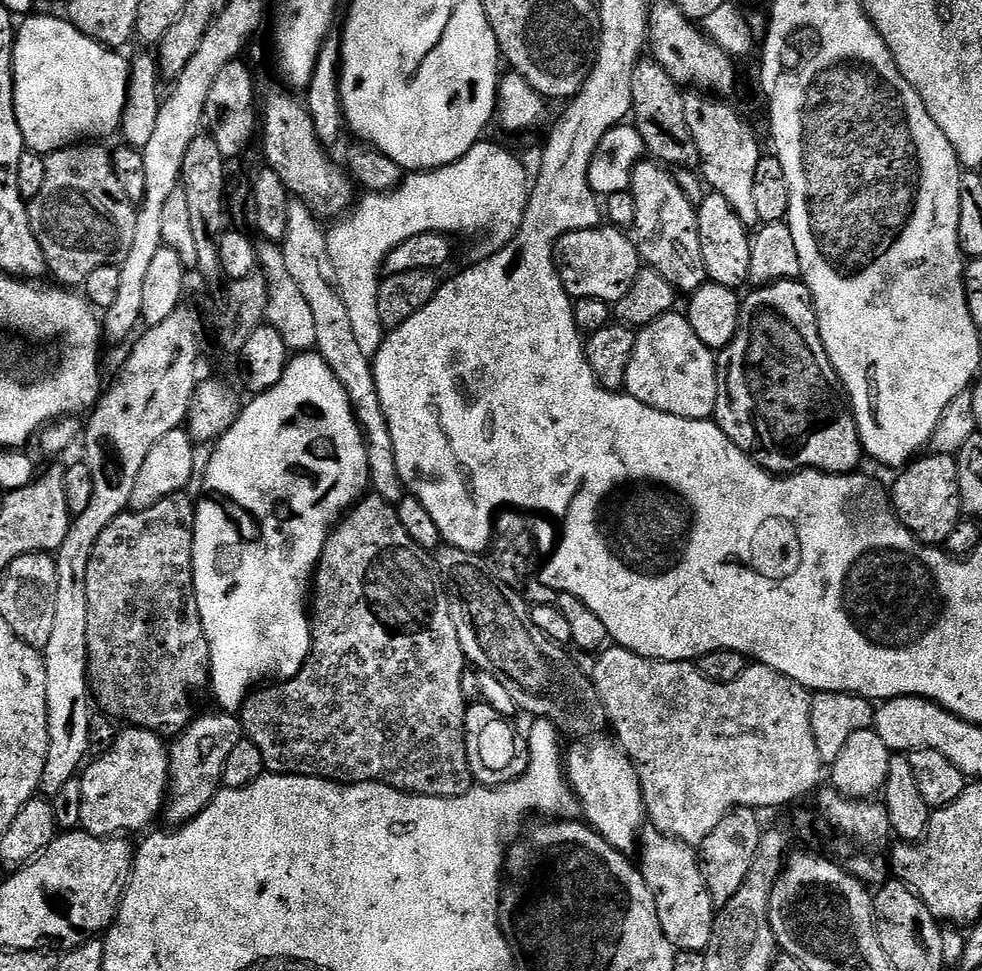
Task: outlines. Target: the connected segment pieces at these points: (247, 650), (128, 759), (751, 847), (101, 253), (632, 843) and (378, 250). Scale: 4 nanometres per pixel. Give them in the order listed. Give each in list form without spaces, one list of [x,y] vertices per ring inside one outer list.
[[[309,350],[296,355],[293,355],[288,361],[286,370],[282,374],[282,382],[278,382],[278,386],[274,386],[270,390],[261,392],[251,397],[252,401],[245,403],[241,407],[240,415],[230,426],[230,430],[225,432],[219,440],[215,441],[213,458],[210,460],[210,466],[207,466],[205,476],[205,486],[203,488],[203,495],[195,501],[196,505],[196,521],[194,522],[194,546],[192,547],[192,573],[194,574],[194,586],[196,587],[196,597],[198,598],[198,610],[202,618],[202,626],[204,633],[208,639],[208,649],[210,650],[210,658],[208,660],[208,667],[210,669],[210,692],[216,695],[216,700],[221,709],[225,712],[235,713],[237,709],[243,705],[244,701],[248,699],[250,693],[257,686],[263,685],[265,682],[283,682],[286,680],[293,680],[298,674],[298,670],[302,670],[302,666],[306,662],[306,658],[312,649],[312,621],[310,619],[310,585],[314,580],[314,569],[320,562],[320,555],[328,541],[328,534],[332,531],[334,525],[365,495],[366,489],[369,487],[370,481],[368,478],[368,447],[364,441],[364,432],[360,429],[360,423],[356,421],[356,416],[352,412],[352,403],[346,394],[346,390],[342,386],[342,382],[338,382],[336,375],[330,370],[330,366],[325,362],[315,351]]]
[[[131,726],[125,727],[124,729],[117,735],[116,740],[113,742],[112,746],[109,747],[108,751],[97,755],[95,759],[91,761],[83,769],[82,775],[79,777],[82,782],[82,810],[81,810],[81,822],[79,827],[83,829],[83,831],[89,832],[92,836],[102,836],[105,838],[116,838],[121,834],[128,834],[124,832],[140,832],[143,833],[145,830],[151,829],[153,825],[152,823],[155,820],[158,820],[158,817],[161,815],[162,809],[166,803],[166,797],[168,794],[168,748],[166,744],[163,744],[161,737],[157,735],[155,732],[147,732],[144,728],[134,728]]]
[[[736,808],[710,832],[700,845],[698,855],[704,869],[704,881],[710,890],[713,904],[717,906],[728,904],[730,898],[734,898],[734,894],[738,894],[738,890],[742,890],[742,882],[746,882],[746,878],[750,875],[750,866],[760,849],[761,838],[764,833],[764,826],[761,826],[758,816],[759,813],[755,809]]]
[[[73,146],[47,153],[44,156],[46,182],[42,182],[42,190],[28,204],[30,226],[38,238],[38,246],[44,251],[48,272],[56,275],[60,279],[57,281],[64,286],[83,285],[98,267],[119,265],[134,243],[137,205],[126,198],[126,190],[122,190],[118,174],[114,174],[109,149],[100,147],[104,146]]]
[[[576,744],[566,752],[566,775],[568,783],[572,785],[575,799],[579,807],[584,808],[587,823],[599,832],[610,846],[614,846],[619,852],[632,854],[637,851],[641,843],[641,833],[646,827],[646,813],[644,810],[644,795],[636,768],[631,758],[623,748],[612,744]]]
[[[484,138],[452,164],[429,172],[405,175],[403,182],[393,192],[361,195],[361,200],[359,197],[358,203],[351,209],[350,214],[345,215],[339,222],[333,223],[336,225],[333,228],[329,227],[327,234],[330,266],[334,266],[336,289],[342,294],[342,302],[346,302],[346,315],[350,317],[350,327],[354,329],[354,338],[362,354],[370,358],[375,357],[380,349],[380,343],[385,338],[386,330],[380,325],[376,303],[384,259],[399,243],[406,242],[407,239],[418,234],[461,232],[464,236],[484,236],[480,240],[481,253],[484,256],[493,256],[513,240],[516,231],[522,226],[528,209],[529,191],[530,172],[528,176],[523,162],[518,157],[511,156],[502,145],[491,144],[488,138]]]

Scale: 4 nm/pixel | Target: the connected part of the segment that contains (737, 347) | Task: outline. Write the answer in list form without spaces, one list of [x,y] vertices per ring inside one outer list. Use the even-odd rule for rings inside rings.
[[[799,279],[780,280],[775,284],[767,284],[757,287],[747,297],[743,297],[740,305],[740,325],[736,336],[731,344],[719,349],[716,362],[716,373],[718,374],[718,398],[716,399],[716,411],[714,413],[715,423],[728,437],[734,446],[738,446],[750,457],[755,464],[765,468],[773,474],[795,474],[805,470],[818,472],[830,472],[833,474],[852,474],[857,471],[860,460],[865,459],[864,448],[860,444],[860,435],[856,425],[856,415],[852,413],[852,402],[848,399],[848,393],[844,390],[844,384],[840,381],[840,375],[834,370],[830,358],[826,354],[826,346],[820,337],[820,327],[816,317],[816,307],[812,304],[810,290]]]

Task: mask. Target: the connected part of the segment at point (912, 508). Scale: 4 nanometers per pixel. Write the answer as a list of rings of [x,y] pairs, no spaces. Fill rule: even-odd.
[[[941,452],[921,455],[907,465],[897,476],[900,477],[893,482],[892,488],[890,484],[890,499],[900,523],[906,530],[914,533],[923,544],[942,546],[946,542],[946,538],[950,538],[954,526],[958,526],[958,522],[962,519],[962,498],[958,486],[956,456],[947,456]]]

